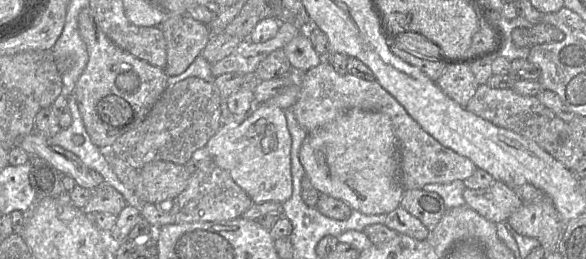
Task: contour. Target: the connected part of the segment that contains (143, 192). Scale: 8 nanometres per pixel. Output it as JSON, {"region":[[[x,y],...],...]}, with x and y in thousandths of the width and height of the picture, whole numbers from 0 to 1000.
{"region":[[[259,622],[235,656],[232,753],[242,780],[259,788],[295,772],[316,734],[324,680],[312,637]]]}

